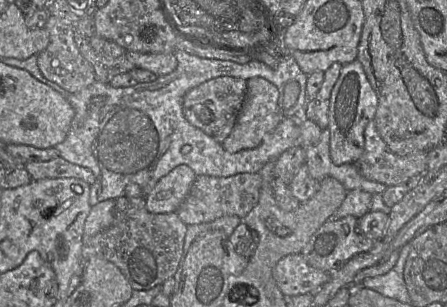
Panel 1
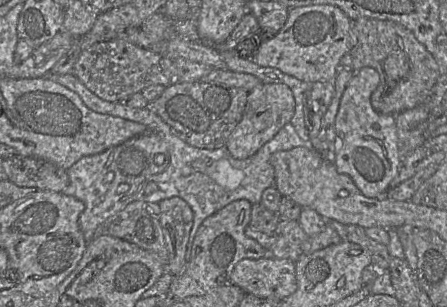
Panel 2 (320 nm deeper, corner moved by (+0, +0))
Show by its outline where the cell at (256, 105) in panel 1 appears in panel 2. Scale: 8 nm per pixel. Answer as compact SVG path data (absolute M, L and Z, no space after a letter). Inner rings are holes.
M261 83L248 92L242 118L228 137L225 146L234 158L247 159L270 141L285 124L289 123L294 112L295 99L288 86Z

